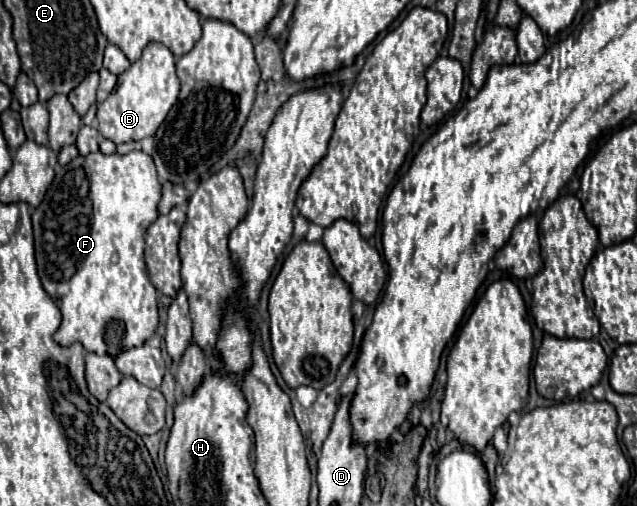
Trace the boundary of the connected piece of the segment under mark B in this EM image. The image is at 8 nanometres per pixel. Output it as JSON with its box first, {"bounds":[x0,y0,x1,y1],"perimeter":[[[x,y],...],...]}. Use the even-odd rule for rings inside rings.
{"bounds":[97,42,179,144],"perimeter":[[[149,42],[143,48],[141,58],[119,76],[117,86],[115,90],[111,90],[107,100],[97,106],[99,132],[115,144],[153,136],[159,128],[159,122],[163,122],[171,106],[177,102],[177,96],[179,80],[175,74],[175,56],[167,46],[159,42]]]}

